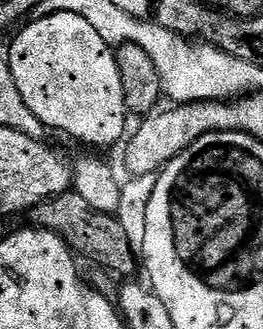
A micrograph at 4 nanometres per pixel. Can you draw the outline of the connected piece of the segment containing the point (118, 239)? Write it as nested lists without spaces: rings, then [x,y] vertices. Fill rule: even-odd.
[[[64,194],[41,202],[29,213],[30,223],[36,229],[45,232],[56,232],[76,257],[88,260],[107,272],[116,272],[119,276],[127,276],[137,268],[137,260],[131,257],[129,241],[123,235],[119,221],[114,215],[98,213],[93,210],[79,196]]]

